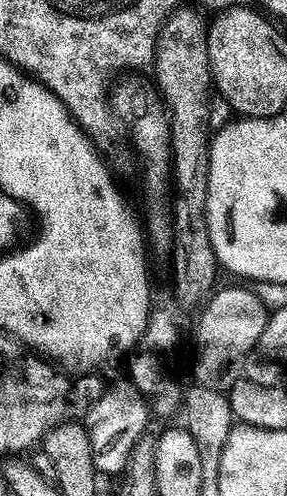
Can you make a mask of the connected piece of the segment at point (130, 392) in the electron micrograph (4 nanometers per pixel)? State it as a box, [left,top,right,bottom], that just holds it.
[83,382,151,473]

